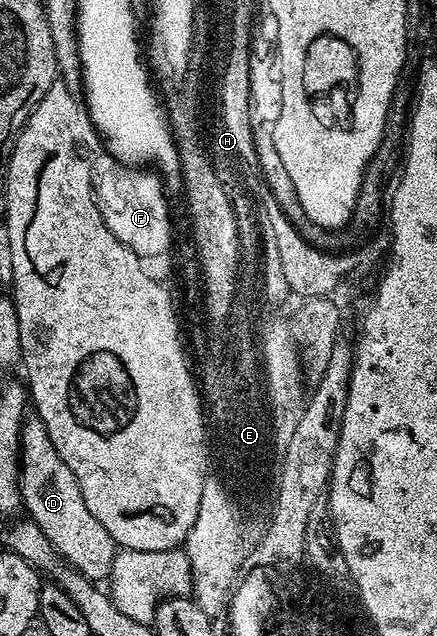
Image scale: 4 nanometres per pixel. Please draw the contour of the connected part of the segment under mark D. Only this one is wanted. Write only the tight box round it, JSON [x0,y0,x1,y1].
[20,416,116,581]

